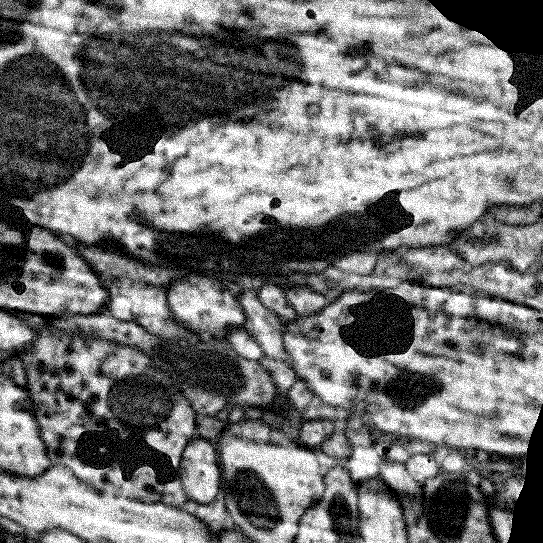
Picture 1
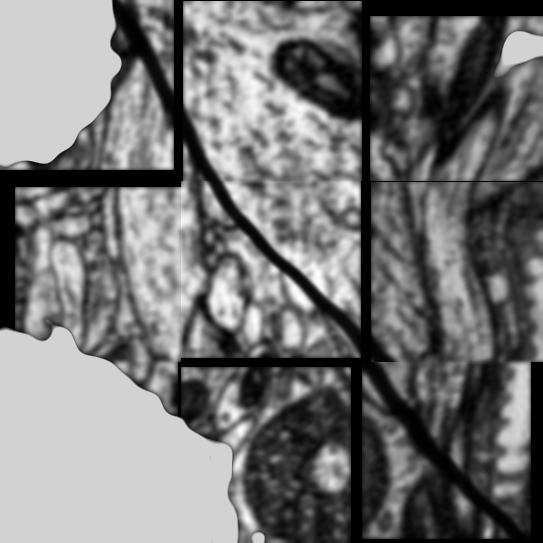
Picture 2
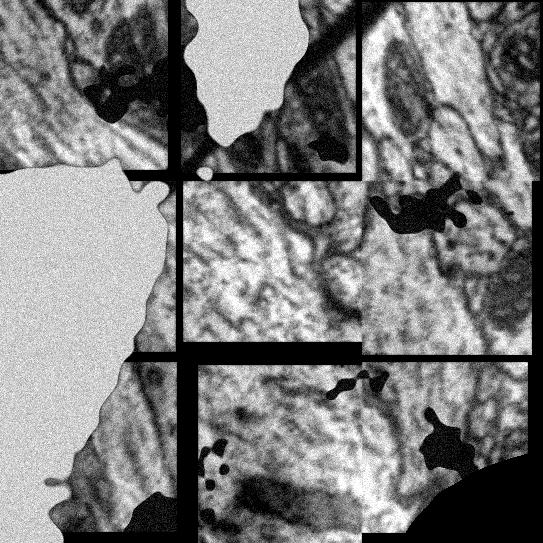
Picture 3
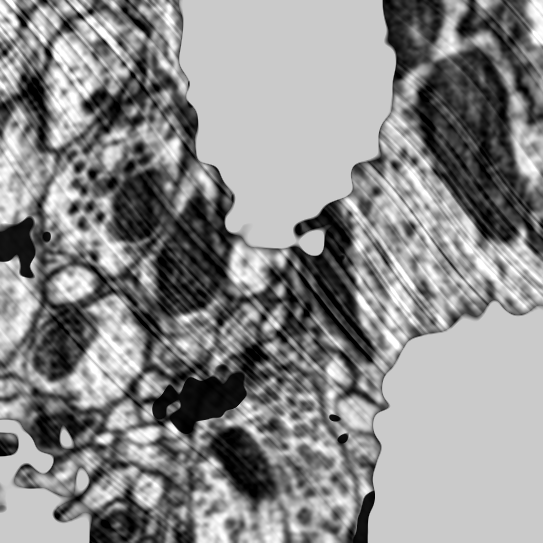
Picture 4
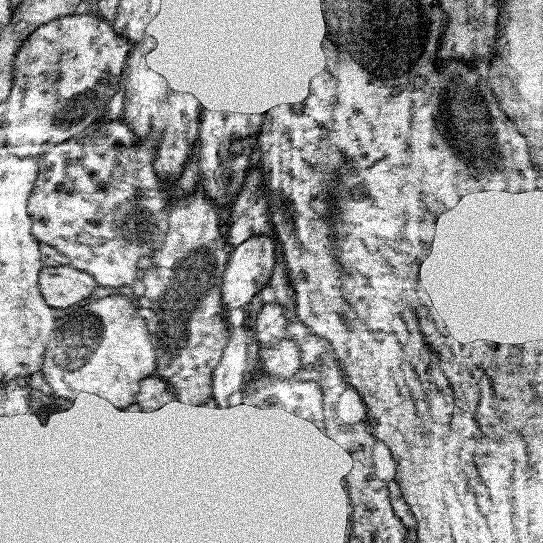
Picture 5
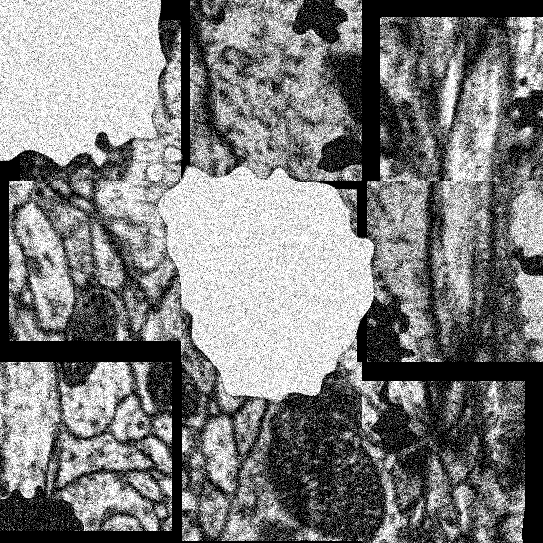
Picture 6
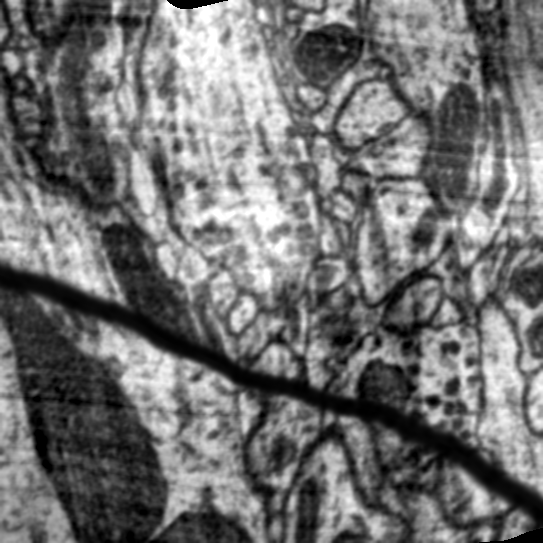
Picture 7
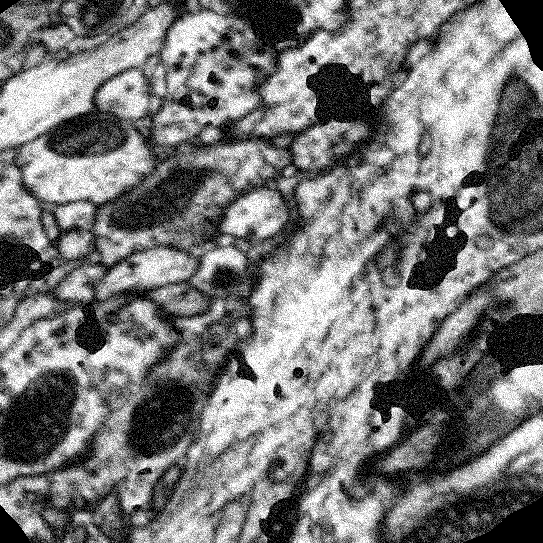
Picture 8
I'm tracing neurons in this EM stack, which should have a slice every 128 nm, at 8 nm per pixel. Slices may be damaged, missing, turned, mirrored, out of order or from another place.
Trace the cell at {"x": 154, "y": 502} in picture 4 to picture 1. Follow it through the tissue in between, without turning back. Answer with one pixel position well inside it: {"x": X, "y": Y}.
{"x": 424, "y": 467}

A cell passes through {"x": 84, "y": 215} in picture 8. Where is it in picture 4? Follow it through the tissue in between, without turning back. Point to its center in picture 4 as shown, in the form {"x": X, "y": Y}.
{"x": 153, "y": 385}

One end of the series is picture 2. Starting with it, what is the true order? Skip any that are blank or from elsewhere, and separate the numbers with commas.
2, 6, 3, 8, 5, 4, 1, 7

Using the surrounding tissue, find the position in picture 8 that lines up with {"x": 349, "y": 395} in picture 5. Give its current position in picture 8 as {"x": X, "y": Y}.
{"x": 214, "y": 378}

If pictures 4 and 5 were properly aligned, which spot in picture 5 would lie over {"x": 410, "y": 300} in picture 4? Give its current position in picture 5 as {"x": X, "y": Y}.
{"x": 397, "y": 287}

